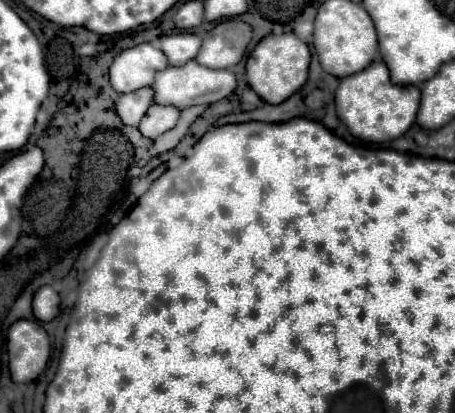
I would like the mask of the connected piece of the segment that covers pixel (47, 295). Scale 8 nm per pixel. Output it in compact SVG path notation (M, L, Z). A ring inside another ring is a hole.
M42 286L32 300L32 312L34 318L40 322L50 322L52 318L56 318L60 310L60 296L58 292L52 290L52 286Z

